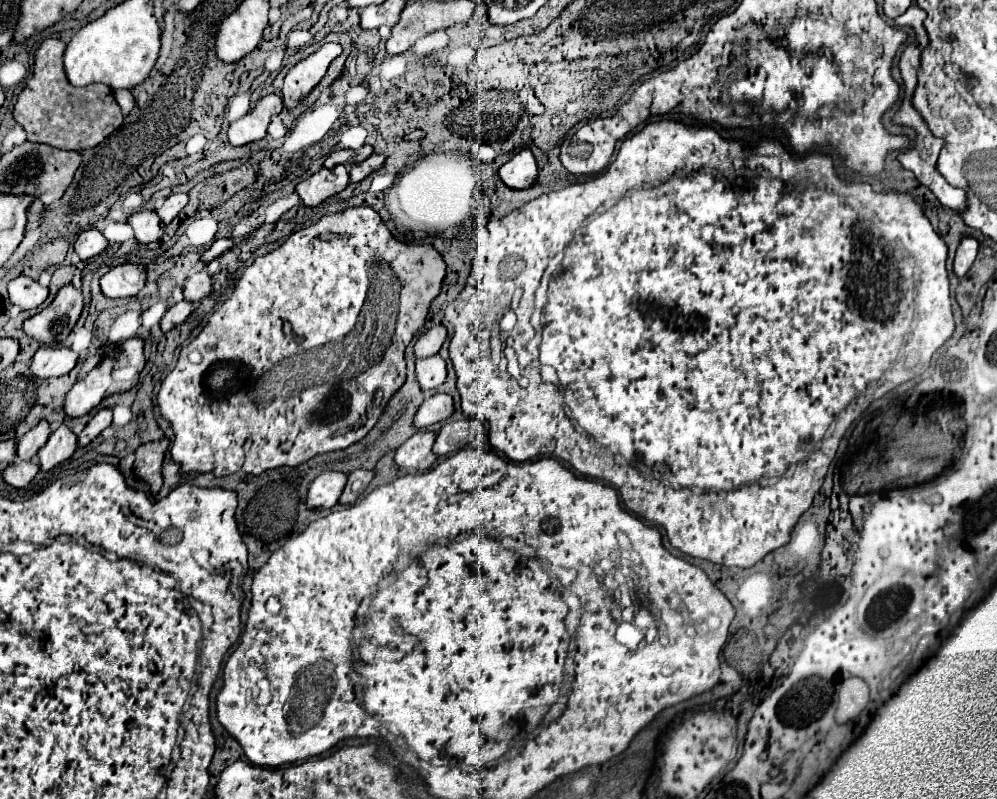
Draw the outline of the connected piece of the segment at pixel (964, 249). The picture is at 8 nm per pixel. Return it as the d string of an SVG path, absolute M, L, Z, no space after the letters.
M964 238L962 244L958 246L956 258L954 258L954 274L958 278L962 278L968 272L968 268L972 266L976 254L978 254L978 242L976 242L976 238Z

